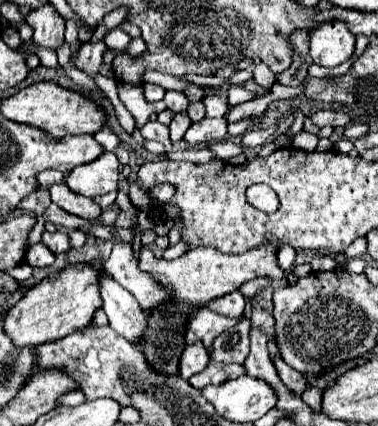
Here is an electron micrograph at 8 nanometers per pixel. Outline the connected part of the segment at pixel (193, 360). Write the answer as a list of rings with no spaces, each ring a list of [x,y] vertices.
[[[194,343],[192,347],[186,347],[182,353],[182,359],[178,361],[178,371],[182,379],[190,379],[194,373],[200,373],[206,369],[206,363],[210,361],[208,351],[202,343]]]

